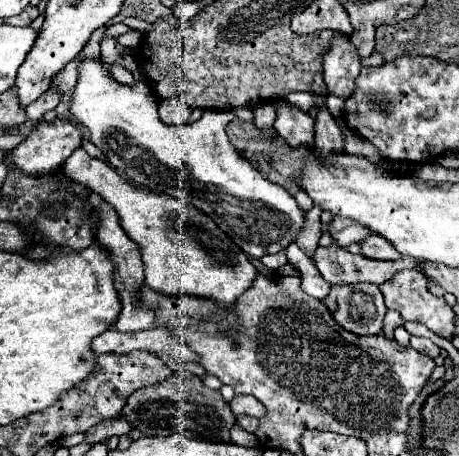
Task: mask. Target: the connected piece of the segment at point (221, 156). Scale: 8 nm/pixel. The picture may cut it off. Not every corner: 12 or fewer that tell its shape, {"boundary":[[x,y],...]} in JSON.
{"boundary":[[80,63],[72,121],[136,185],[250,257],[304,213],[228,141],[232,111],[162,125],[152,89]]}

